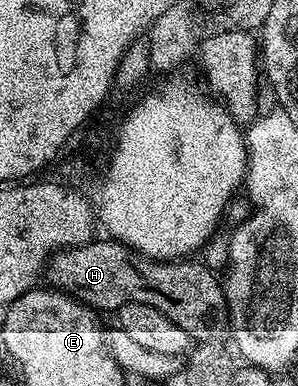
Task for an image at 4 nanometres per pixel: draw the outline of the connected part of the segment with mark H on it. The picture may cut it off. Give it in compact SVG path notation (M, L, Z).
M103 237L103 240L83 244L82 247L65 247L55 252L45 264L45 279L56 291L70 295L72 299L94 309L96 312L118 312L121 305L136 303L137 305L153 305L157 313L169 317L173 325L185 329L185 333L193 341L200 343L214 343L222 340L229 331L227 318L227 302L223 296L223 285L220 276L214 275L207 267L202 267L195 261L156 261L131 250L126 243L112 241Z

